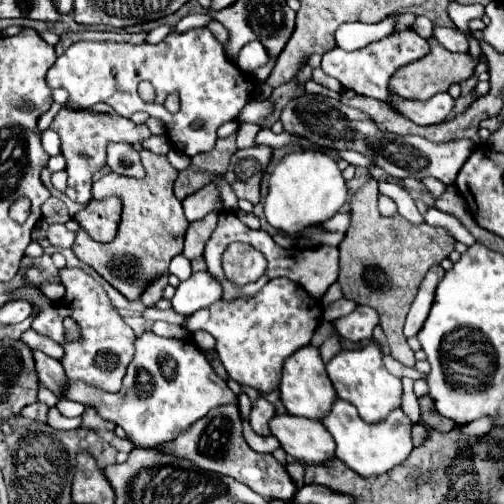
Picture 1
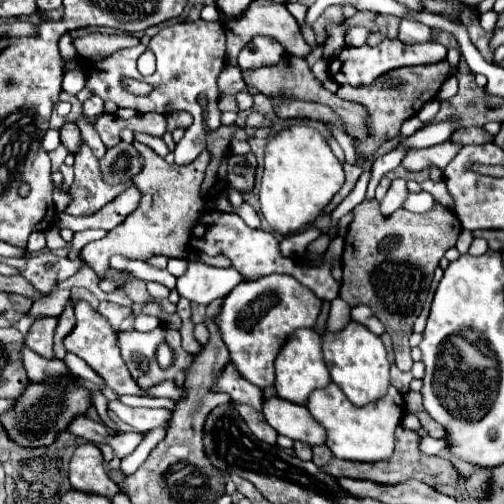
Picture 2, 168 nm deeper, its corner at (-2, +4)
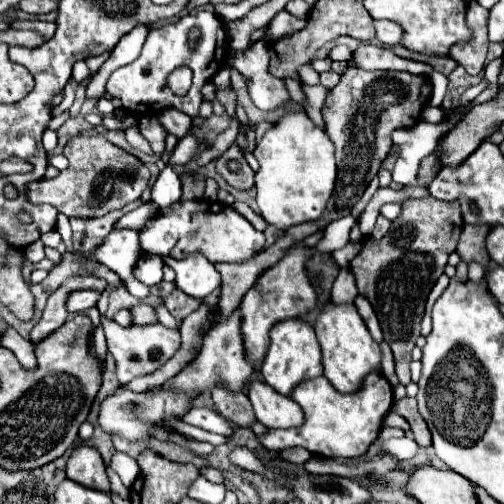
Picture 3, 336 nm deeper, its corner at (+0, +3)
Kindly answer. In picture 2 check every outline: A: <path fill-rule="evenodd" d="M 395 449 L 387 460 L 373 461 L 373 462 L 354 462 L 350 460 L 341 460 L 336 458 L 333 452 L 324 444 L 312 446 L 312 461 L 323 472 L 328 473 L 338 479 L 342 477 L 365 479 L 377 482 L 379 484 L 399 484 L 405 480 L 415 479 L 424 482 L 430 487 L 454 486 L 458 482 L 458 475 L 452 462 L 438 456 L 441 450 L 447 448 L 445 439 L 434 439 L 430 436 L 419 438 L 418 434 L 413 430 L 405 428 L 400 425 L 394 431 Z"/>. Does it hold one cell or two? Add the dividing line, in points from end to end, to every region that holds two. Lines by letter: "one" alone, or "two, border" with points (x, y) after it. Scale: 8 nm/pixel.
A: two, border (419, 438), (417, 447), (423, 453), (437, 455)

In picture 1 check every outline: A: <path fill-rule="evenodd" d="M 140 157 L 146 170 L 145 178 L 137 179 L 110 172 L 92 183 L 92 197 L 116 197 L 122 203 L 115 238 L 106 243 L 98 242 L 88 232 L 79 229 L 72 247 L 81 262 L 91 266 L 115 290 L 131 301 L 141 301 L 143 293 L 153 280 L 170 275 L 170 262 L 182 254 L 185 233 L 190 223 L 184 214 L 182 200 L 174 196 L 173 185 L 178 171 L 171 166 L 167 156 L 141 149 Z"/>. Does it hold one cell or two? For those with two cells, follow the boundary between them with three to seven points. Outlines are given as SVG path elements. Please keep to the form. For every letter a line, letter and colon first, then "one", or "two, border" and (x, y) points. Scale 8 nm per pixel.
A: one

